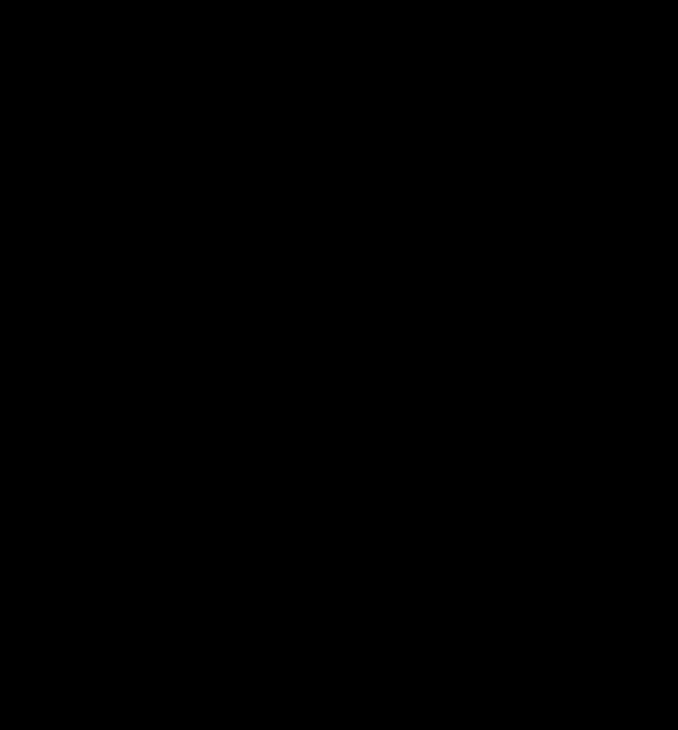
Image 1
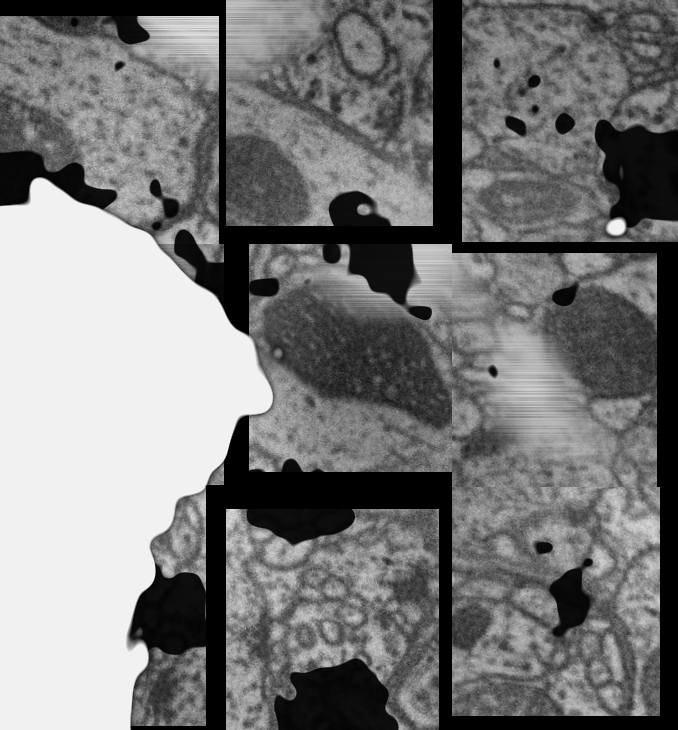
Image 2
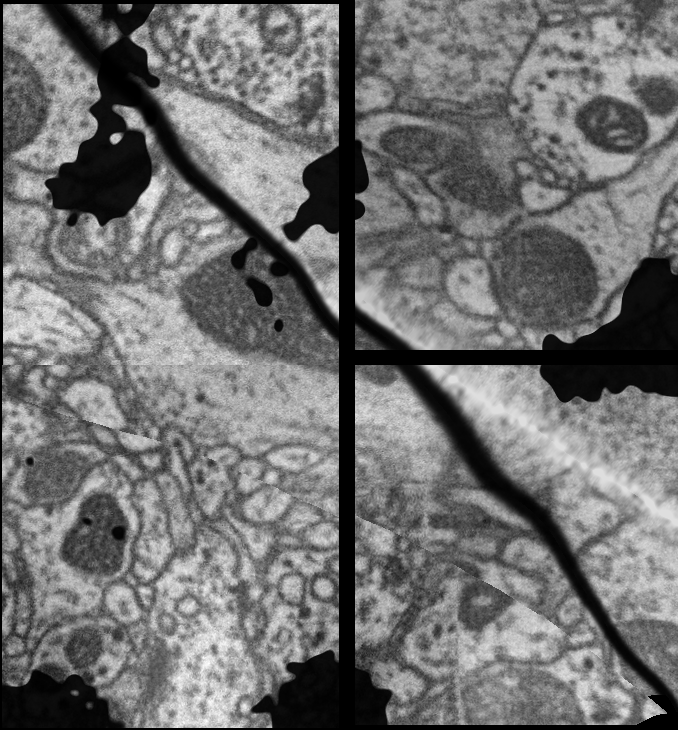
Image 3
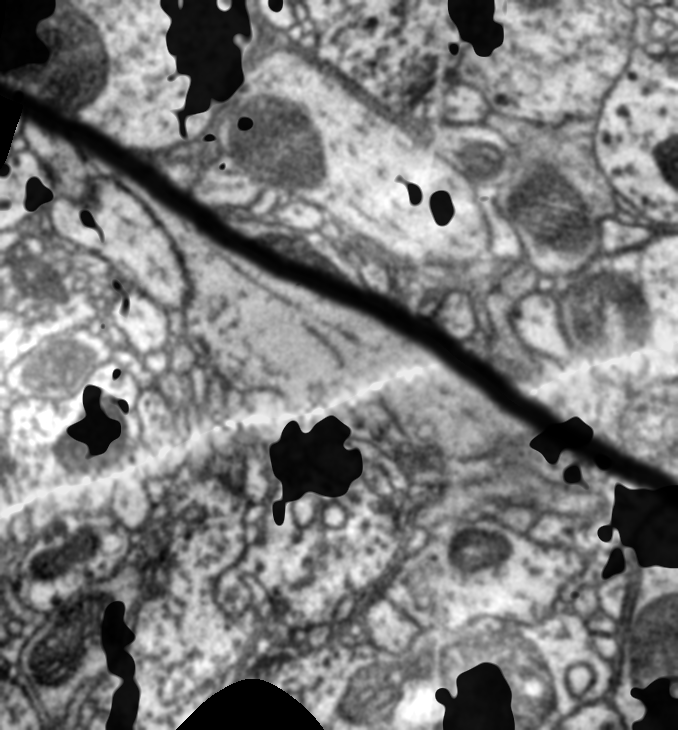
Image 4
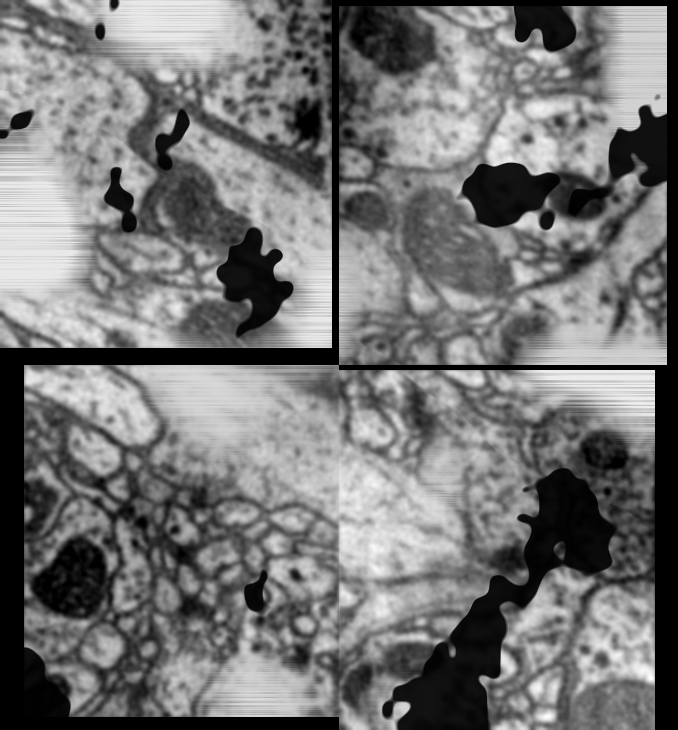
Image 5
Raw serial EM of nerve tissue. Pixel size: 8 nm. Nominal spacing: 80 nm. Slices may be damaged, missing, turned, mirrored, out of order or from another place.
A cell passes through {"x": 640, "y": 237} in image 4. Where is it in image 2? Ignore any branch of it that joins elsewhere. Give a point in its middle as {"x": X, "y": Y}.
{"x": 591, "y": 260}

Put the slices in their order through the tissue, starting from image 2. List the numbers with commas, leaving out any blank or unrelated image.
2, 3, 4, 5

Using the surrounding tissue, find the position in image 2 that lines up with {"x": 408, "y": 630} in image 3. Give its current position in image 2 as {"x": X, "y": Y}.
{"x": 404, "y": 682}

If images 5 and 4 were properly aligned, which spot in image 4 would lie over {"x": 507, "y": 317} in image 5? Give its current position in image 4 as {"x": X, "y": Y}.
{"x": 597, "y": 285}

